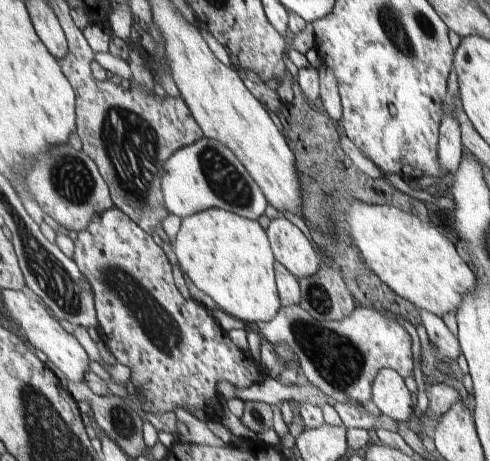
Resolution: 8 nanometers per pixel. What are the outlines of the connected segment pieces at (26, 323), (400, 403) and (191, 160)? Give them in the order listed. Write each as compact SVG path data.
M1 289L2 302L10 318L14 320L14 324L18 324L18 328L28 342L36 347L36 350L44 352L47 361L56 365L67 377L69 381L80 383L84 378L84 373L89 369L88 356L86 350L80 346L80 342L66 332L50 314L46 306L42 302L36 302L34 298L28 298L24 292L16 292L16 289Z
M384 369L377 375L369 397L382 415L395 422L407 421L412 414L410 390L406 388L402 375L394 369Z
M204 137L178 152L180 154L172 154L172 162L165 164L162 184L165 205L172 214L184 218L206 209L222 209L257 221L266 212L267 196L262 196L263 190L230 147Z

